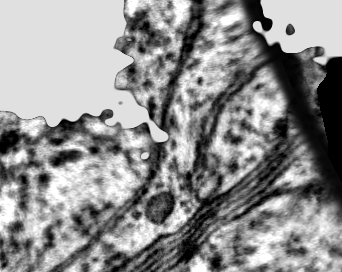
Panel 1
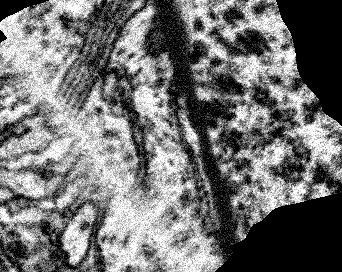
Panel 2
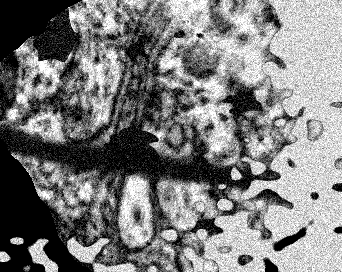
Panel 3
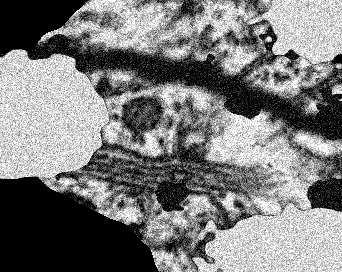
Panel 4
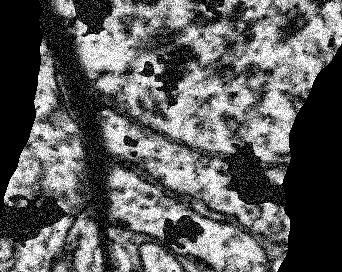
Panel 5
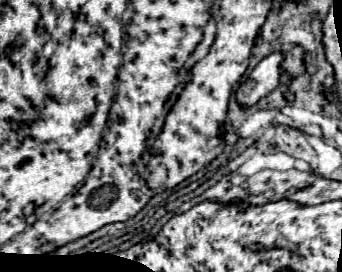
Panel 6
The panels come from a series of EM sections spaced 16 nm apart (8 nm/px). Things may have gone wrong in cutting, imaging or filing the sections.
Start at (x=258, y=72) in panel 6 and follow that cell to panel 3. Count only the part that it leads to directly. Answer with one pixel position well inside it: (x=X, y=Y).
(x=134, y=220)

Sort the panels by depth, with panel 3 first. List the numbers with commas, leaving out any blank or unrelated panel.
3, 4, 5, 2, 1, 6

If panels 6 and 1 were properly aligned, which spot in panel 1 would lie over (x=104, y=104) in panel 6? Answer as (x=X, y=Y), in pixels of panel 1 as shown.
(x=158, y=108)

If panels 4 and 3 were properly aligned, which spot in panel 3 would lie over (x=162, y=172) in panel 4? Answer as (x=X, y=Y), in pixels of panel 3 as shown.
(x=142, y=66)

